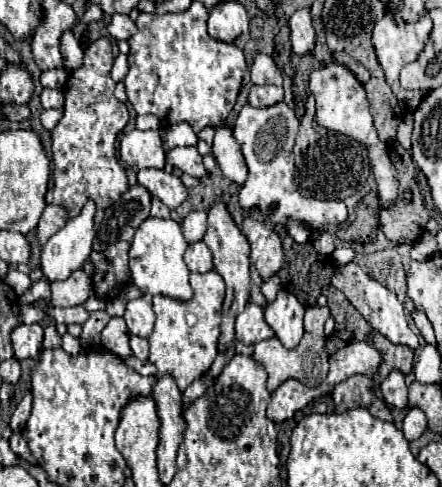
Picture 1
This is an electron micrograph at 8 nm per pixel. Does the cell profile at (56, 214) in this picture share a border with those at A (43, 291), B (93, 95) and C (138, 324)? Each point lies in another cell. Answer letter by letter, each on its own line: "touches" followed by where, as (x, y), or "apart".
A: apart
B: touches (62, 206)
C: apart

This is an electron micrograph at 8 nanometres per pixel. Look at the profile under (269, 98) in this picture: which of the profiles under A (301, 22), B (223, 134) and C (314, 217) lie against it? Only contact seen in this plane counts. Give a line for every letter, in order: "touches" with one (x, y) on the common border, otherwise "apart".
A: apart
B: apart
C: touches (264, 106)

